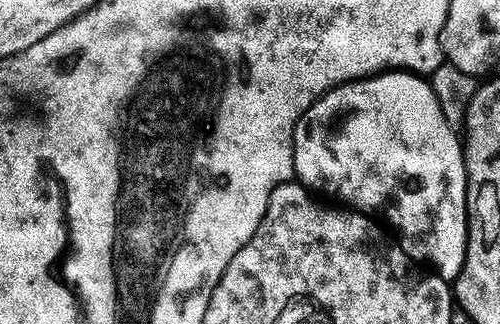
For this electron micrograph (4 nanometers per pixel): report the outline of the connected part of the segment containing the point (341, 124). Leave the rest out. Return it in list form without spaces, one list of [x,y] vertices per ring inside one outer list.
[[[381,72],[371,78],[361,78],[355,82],[344,82],[341,86],[328,90],[314,105],[298,120],[294,140],[292,141],[295,177],[300,185],[308,187],[309,191],[325,190],[328,194],[337,194],[341,203],[361,212],[376,212],[381,210],[388,217],[387,225],[393,231],[397,230],[400,247],[408,253],[409,258],[417,264],[429,262],[431,269],[445,280],[455,280],[464,263],[464,253],[468,243],[468,173],[464,167],[464,148],[459,133],[446,120],[442,108],[438,104],[438,96],[432,91],[431,81],[421,75],[411,72]]]

